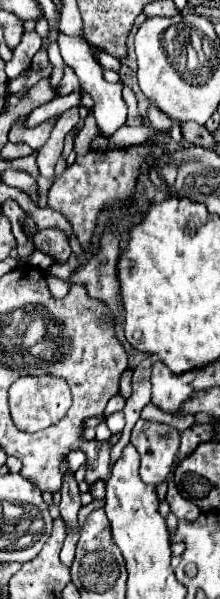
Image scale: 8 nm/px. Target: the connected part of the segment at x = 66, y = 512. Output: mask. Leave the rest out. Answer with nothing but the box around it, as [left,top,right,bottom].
[60,460,80,530]

